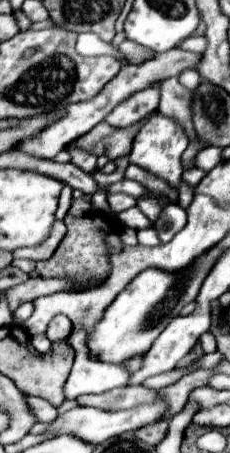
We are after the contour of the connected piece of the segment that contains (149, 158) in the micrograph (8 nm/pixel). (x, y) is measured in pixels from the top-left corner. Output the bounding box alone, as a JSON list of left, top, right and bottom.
[129,112,189,190]

